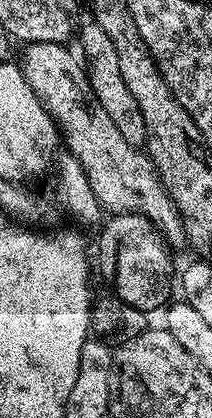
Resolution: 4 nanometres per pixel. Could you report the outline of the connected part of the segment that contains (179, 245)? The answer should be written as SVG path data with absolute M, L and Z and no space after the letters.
M38 41L29 44L20 60L24 79L35 95L42 100L47 113L54 118L61 134L64 133L69 153L84 167L88 183L107 214L136 213L153 225L167 250L186 249L186 227L178 208L158 178L158 172L149 156L139 146L128 143L112 119L104 115L94 117L93 108L86 109L88 93L84 88L84 69L61 42Z

